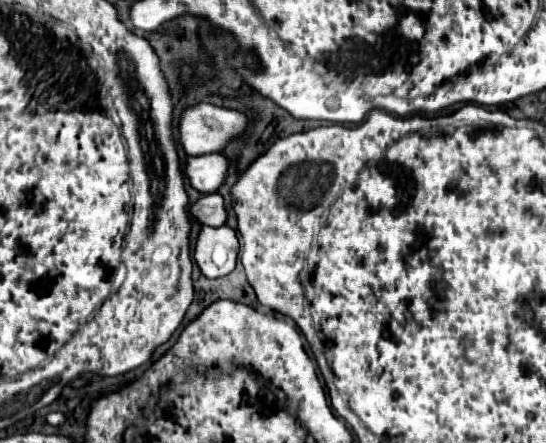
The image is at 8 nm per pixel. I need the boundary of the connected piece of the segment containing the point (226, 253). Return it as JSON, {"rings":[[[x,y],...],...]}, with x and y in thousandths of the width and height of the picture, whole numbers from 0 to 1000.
{"rings":[[[418,508],[410,512],[370,512],[363,544],[359,544],[359,567],[355,585],[366,603],[366,612],[381,630],[399,630],[410,621],[421,621],[432,603],[436,585],[436,535],[432,521]]]}

